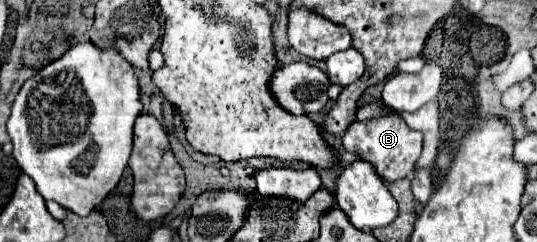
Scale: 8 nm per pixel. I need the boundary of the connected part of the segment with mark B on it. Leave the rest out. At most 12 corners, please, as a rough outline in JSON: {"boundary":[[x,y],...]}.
{"boundary":[[395,110],[355,120],[345,150],[391,182],[413,172],[421,132]]}

